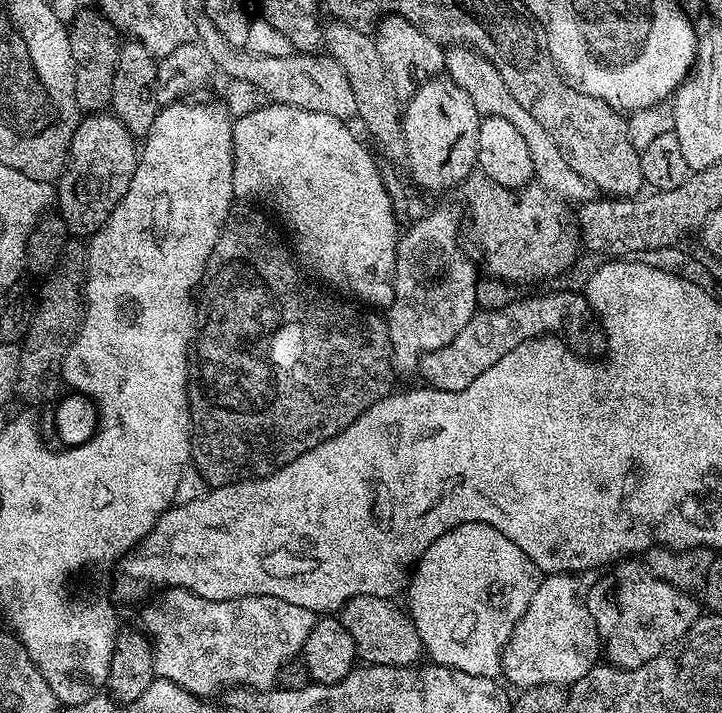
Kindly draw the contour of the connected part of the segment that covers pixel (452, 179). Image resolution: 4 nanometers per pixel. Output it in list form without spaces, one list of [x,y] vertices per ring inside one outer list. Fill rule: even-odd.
[[[429,78],[423,84],[419,84],[415,94],[402,108],[404,150],[406,161],[408,160],[408,172],[412,175],[413,182],[428,192],[444,192],[455,184],[463,185],[473,175],[471,172],[475,173],[478,168],[476,159],[481,119],[480,111],[476,109],[473,102],[470,102],[470,94],[466,94],[466,90],[462,90],[462,86],[458,86],[453,80]]]

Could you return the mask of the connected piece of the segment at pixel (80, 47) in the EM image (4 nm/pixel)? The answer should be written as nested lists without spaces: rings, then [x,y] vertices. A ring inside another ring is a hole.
[[[95,7],[83,8],[71,17],[68,30],[70,50],[74,58],[74,94],[76,106],[81,113],[105,111],[111,105],[114,90],[114,70],[122,43],[121,33],[116,25],[104,17]]]

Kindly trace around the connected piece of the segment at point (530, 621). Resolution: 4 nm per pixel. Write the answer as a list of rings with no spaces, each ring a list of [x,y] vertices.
[[[595,571],[582,573],[551,573],[545,575],[530,600],[527,612],[518,620],[511,631],[511,637],[500,655],[501,675],[515,689],[538,685],[570,686],[583,674],[595,667],[599,661],[598,654],[602,648],[602,636],[596,620],[586,604],[586,598],[599,576]]]

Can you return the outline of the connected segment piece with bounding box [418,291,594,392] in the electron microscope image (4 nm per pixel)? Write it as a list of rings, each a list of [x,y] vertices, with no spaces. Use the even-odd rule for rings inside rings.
[[[579,291],[576,292],[544,292],[541,296],[524,296],[521,300],[509,299],[503,306],[491,307],[487,310],[477,311],[470,318],[466,326],[449,344],[442,346],[420,359],[419,375],[424,375],[423,383],[429,388],[446,390],[466,390],[482,370],[488,368],[488,362],[484,362],[484,350],[480,360],[480,346],[488,348],[488,342],[498,342],[500,353],[506,354],[514,350],[527,340],[533,340],[535,336],[563,333],[565,337],[572,337],[574,332],[580,332],[588,323],[593,323],[592,309],[588,307],[588,300]]]

